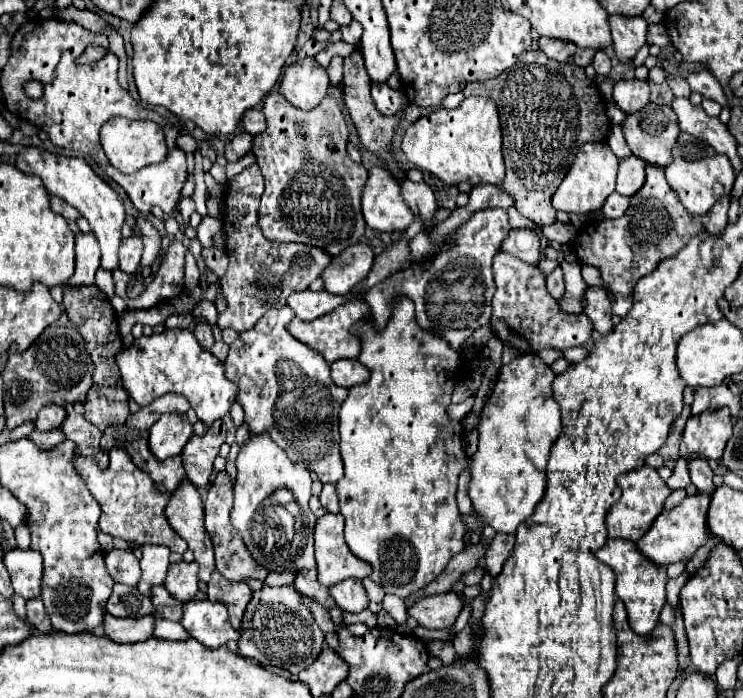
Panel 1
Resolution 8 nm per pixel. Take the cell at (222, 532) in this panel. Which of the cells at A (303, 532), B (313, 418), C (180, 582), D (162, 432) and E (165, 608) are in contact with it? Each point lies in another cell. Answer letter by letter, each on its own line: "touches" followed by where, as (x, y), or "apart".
A: touches (240, 534)
B: apart
C: apart
D: apart
E: apart

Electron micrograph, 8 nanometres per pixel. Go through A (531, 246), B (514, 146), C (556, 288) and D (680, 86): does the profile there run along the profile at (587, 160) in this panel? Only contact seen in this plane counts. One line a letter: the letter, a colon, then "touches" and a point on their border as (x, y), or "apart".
A: apart
B: touches (569, 168)
C: apart
D: apart

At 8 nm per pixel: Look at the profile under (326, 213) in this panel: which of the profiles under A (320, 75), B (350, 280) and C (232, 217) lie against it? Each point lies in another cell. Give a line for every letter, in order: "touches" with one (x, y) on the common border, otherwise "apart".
A: touches (297, 106)
B: touches (345, 248)
C: touches (263, 232)

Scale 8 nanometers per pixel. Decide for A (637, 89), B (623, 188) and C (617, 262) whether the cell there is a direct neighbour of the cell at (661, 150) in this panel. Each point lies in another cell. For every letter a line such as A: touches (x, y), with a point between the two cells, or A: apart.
A: touches (640, 109)
B: touches (640, 158)
C: touches (655, 164)

